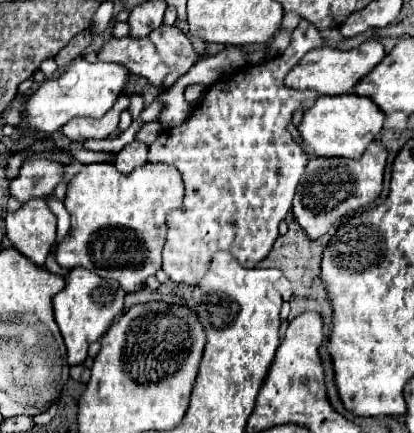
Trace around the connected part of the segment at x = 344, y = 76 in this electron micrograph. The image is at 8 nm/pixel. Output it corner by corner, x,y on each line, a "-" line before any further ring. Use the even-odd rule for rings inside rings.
368,40
368,42
364,42
358,48
352,48
348,52
324,46
324,48
308,52
292,68
292,72
286,76
286,86
296,88
296,90
310,88
310,90
316,90
318,94
348,94
348,92
354,92
354,86
368,72
372,72
374,66
378,66
378,62
384,60
384,56
386,56
386,50
378,40

